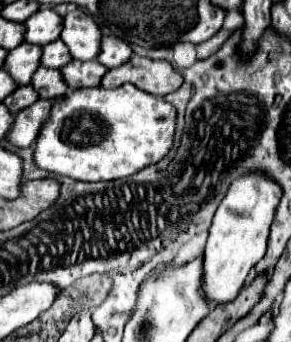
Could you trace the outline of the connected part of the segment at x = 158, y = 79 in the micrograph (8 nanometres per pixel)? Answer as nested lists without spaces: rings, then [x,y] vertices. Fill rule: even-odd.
[[[132,56],[122,66],[108,70],[102,76],[100,86],[114,88],[114,86],[120,86],[122,82],[130,82],[136,88],[154,96],[166,96],[182,84],[182,76],[166,60],[150,60],[142,56]]]

